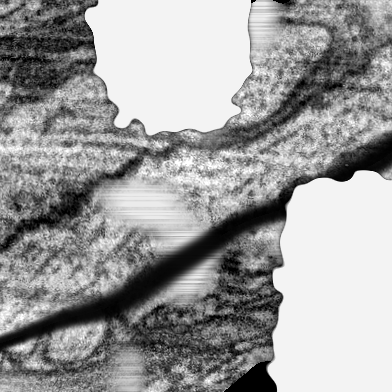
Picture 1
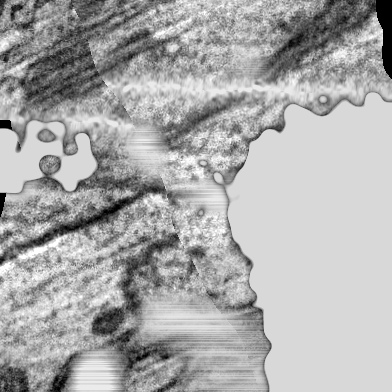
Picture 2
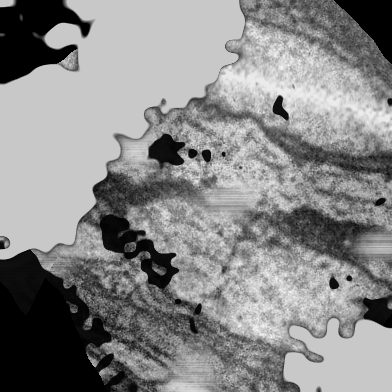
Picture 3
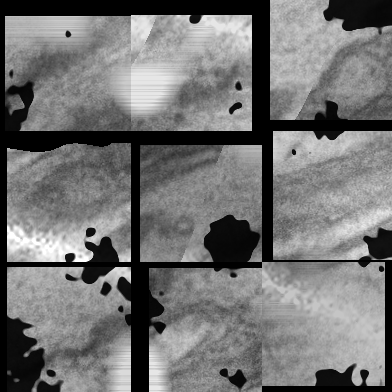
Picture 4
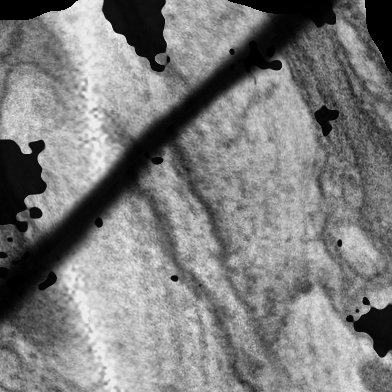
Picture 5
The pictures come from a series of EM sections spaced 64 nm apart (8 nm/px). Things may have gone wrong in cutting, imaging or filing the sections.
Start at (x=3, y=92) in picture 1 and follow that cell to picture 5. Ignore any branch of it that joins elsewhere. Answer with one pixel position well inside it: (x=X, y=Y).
(x=71, y=359)

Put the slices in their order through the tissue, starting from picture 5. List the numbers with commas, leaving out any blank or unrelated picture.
5, 2, 4, 3, 1

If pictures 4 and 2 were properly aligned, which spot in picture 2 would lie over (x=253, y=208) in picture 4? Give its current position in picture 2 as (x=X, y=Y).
(x=228, y=63)

